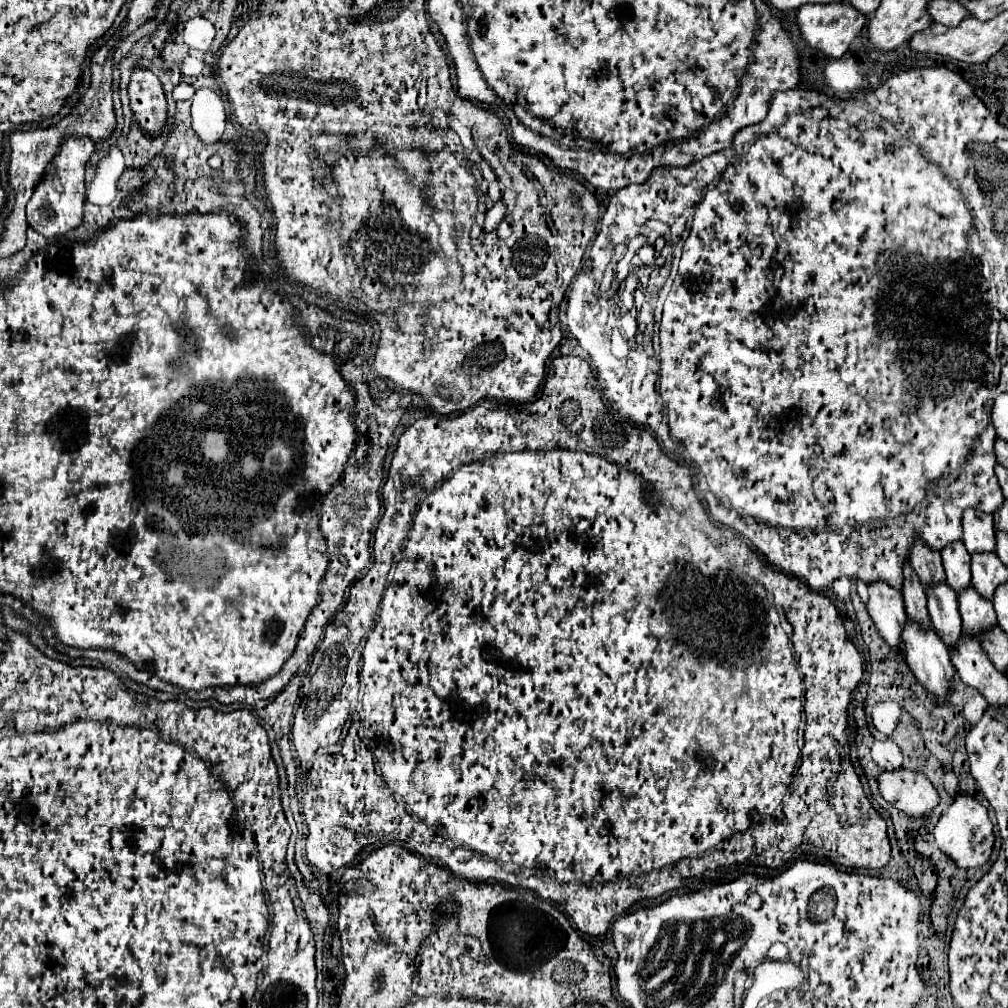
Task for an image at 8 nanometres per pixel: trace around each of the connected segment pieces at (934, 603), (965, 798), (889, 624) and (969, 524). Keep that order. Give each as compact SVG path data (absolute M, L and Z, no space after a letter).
M940 583L926 591L928 595L928 613L932 619L932 627L936 635L946 643L946 647L954 647L962 635L962 619L958 613L958 595L948 589L948 585Z
M956 795L954 803L942 813L938 825L934 827L934 839L942 853L946 853L962 869L978 869L988 863L994 845L994 831L988 819L986 807L976 803L970 795Z
M878 581L876 585L868 585L868 593L870 593L868 613L878 633L890 645L890 649L900 651L902 629L908 619L904 613L902 593L892 589L890 585L884 585L882 581Z
M966 509L962 517L962 529L964 529L964 545L970 555L994 551L996 529L988 513L976 513L974 509Z

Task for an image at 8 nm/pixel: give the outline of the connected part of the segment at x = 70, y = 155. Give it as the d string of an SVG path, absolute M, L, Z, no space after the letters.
M64 137L56 157L52 159L54 175L44 175L36 185L32 199L26 205L26 217L32 229L42 233L44 237L64 235L66 231L78 227L84 215L84 201L86 201L86 185L84 185L84 165L94 151L94 143L90 137Z

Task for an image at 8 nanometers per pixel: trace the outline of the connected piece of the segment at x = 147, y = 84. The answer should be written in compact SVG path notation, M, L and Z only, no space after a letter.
M134 69L128 83L130 107L146 135L158 135L166 123L166 97L162 83L150 69Z

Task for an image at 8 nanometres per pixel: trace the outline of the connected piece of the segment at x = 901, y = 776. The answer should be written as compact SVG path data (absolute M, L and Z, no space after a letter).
M884 771L878 777L878 783L882 797L910 819L926 817L940 803L930 779L916 771Z

